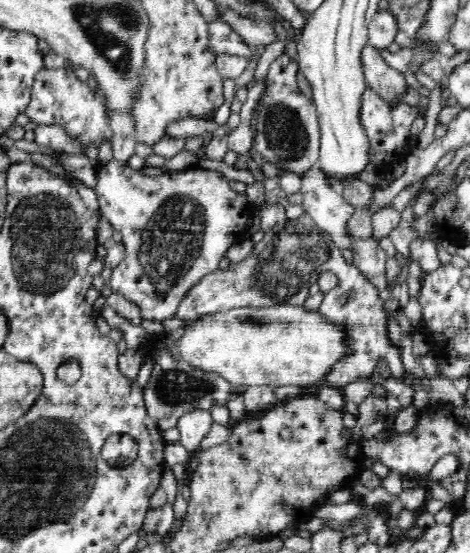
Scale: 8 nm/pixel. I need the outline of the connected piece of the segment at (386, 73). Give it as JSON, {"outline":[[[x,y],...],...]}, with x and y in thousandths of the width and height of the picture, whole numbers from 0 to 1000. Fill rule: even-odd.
{"outline":[[[787,80],[774,81],[766,94],[766,114],[785,157],[809,166],[830,192],[843,193],[866,163],[860,136],[828,121],[813,107],[809,92]]]}

